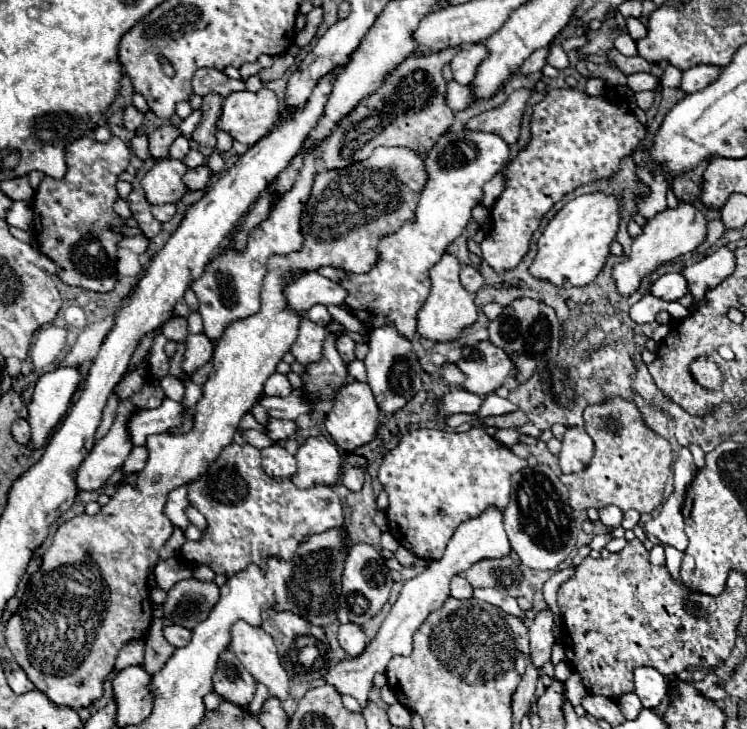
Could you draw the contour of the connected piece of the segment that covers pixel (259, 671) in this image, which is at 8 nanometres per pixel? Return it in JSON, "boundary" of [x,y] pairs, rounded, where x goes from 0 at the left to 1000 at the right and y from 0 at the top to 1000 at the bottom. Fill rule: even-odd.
{"boundary":[[[319,850],[311,859],[308,889],[321,903],[327,916],[340,927],[343,936],[353,938],[364,955],[383,960],[388,952],[388,927],[378,916],[369,883],[351,861],[335,859]]]}

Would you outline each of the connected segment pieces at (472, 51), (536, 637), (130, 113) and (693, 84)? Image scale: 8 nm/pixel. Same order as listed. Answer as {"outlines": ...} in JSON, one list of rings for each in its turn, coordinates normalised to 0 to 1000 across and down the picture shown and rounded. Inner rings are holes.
{"outlines":[[[[624,60],[613,66],[613,74],[605,80],[608,110],[616,115],[629,115],[635,110],[635,96],[640,96],[640,85],[651,80],[651,60]]],[[[736,837],[720,840],[715,853],[710,856],[710,903],[718,916],[726,916],[736,905],[739,886],[744,875],[739,872],[739,842]]],[[[171,145],[171,148],[166,151],[163,170],[166,170],[166,176],[169,176],[169,178],[182,181],[182,178],[185,178],[185,173],[190,170],[190,165],[193,165],[193,156],[187,156],[179,145]]],[[[929,91],[924,96],[916,99],[916,107],[913,107],[913,115],[910,115],[910,123],[916,123],[918,129],[926,129],[926,126],[934,126],[940,121],[945,121],[948,115],[953,115],[961,102],[967,99],[967,91]]]]}

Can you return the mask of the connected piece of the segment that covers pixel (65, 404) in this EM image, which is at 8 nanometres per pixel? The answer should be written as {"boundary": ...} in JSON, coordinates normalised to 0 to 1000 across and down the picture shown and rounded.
{"boundary":[[[75,505],[48,524],[43,551],[37,554],[40,615],[56,615],[70,587],[86,573],[94,560],[94,546],[107,527],[104,505]]]}

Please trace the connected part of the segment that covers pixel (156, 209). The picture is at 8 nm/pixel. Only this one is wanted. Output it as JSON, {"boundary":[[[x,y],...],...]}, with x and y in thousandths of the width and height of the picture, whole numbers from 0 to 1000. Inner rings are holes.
{"boundary":[[[214,280],[214,283],[203,283],[203,294],[212,305],[221,306],[230,302],[230,296],[236,294],[236,283],[233,280]]]}

